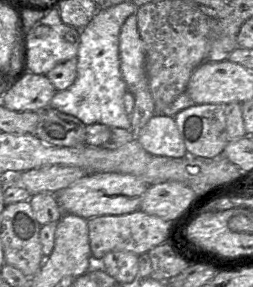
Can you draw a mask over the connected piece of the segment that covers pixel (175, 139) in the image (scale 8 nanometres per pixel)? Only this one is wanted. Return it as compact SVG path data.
M154 115L136 134L137 141L150 154L181 158L187 150L174 117Z

